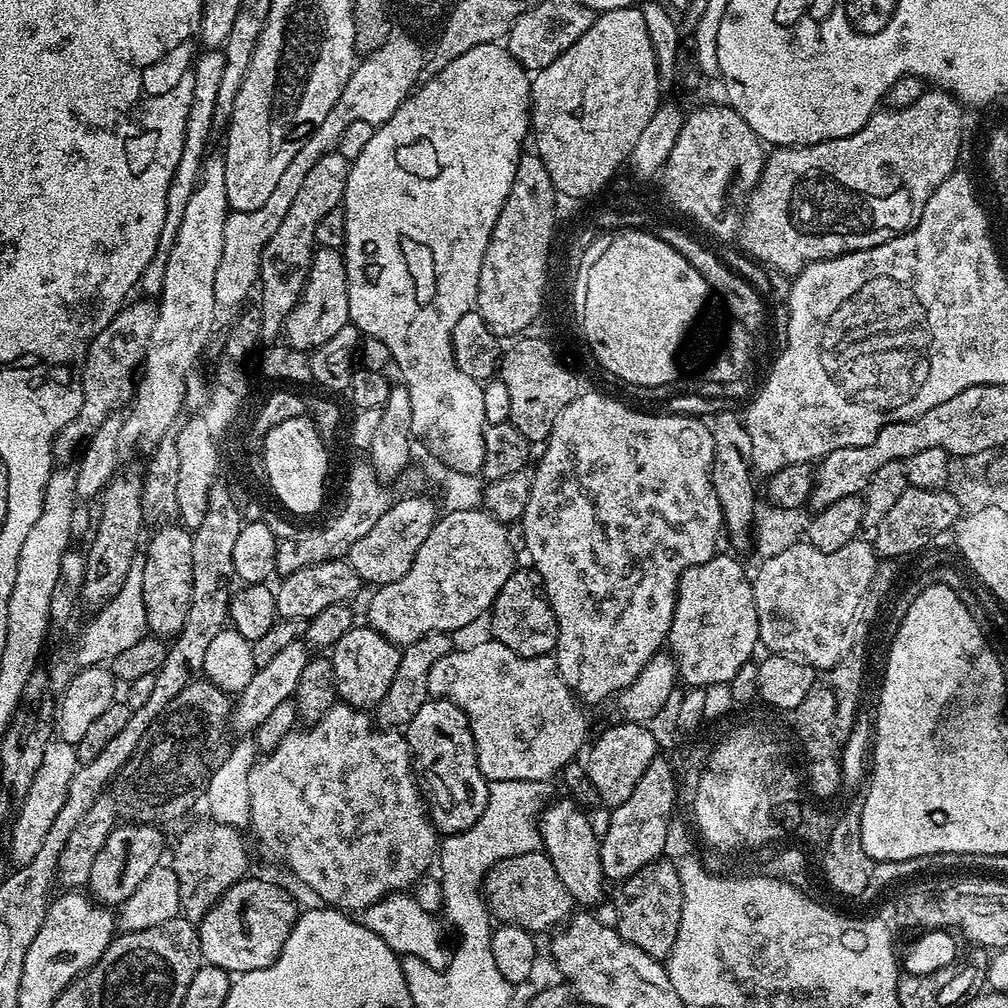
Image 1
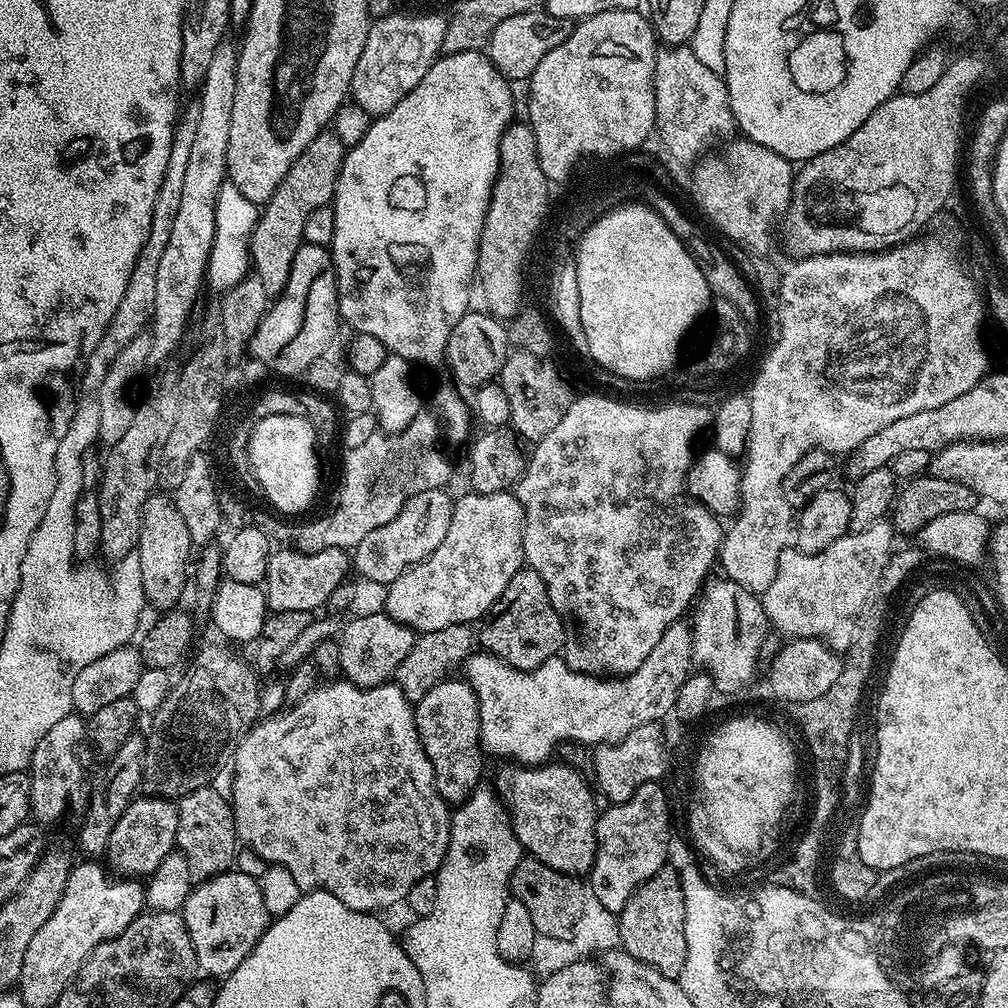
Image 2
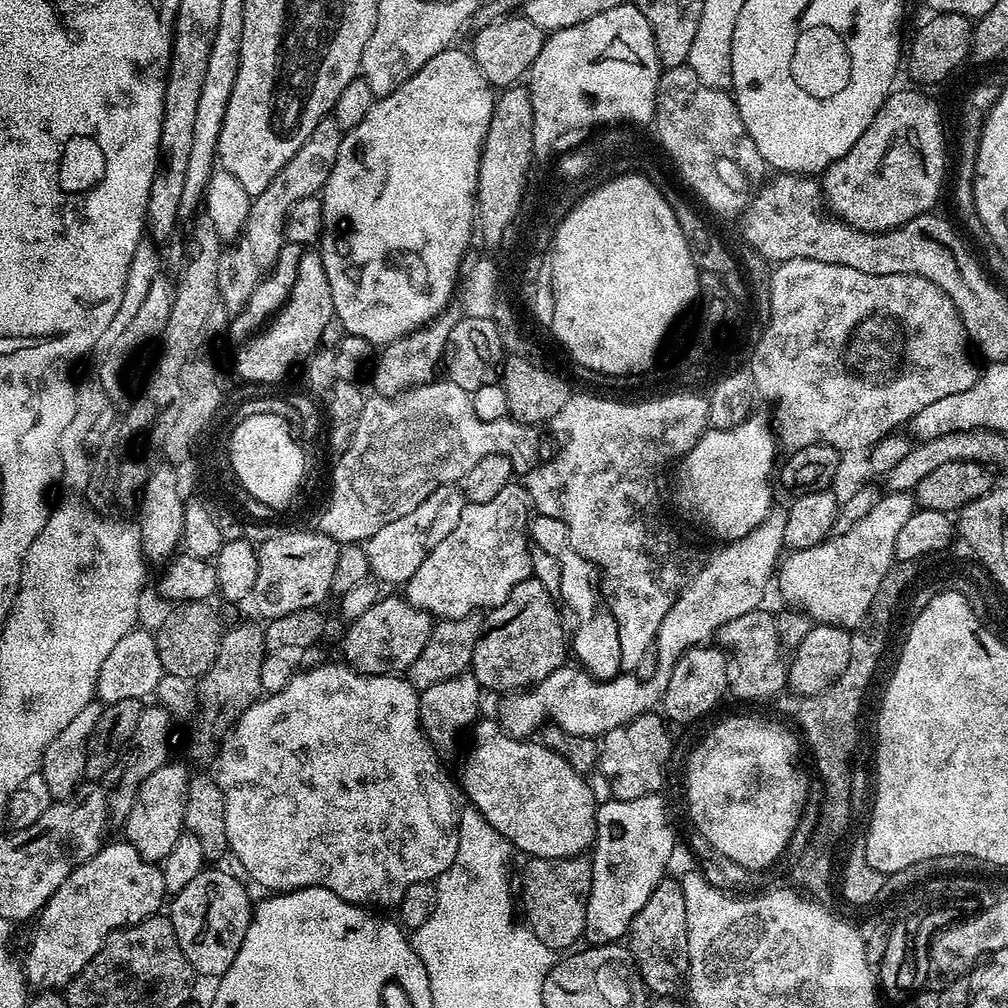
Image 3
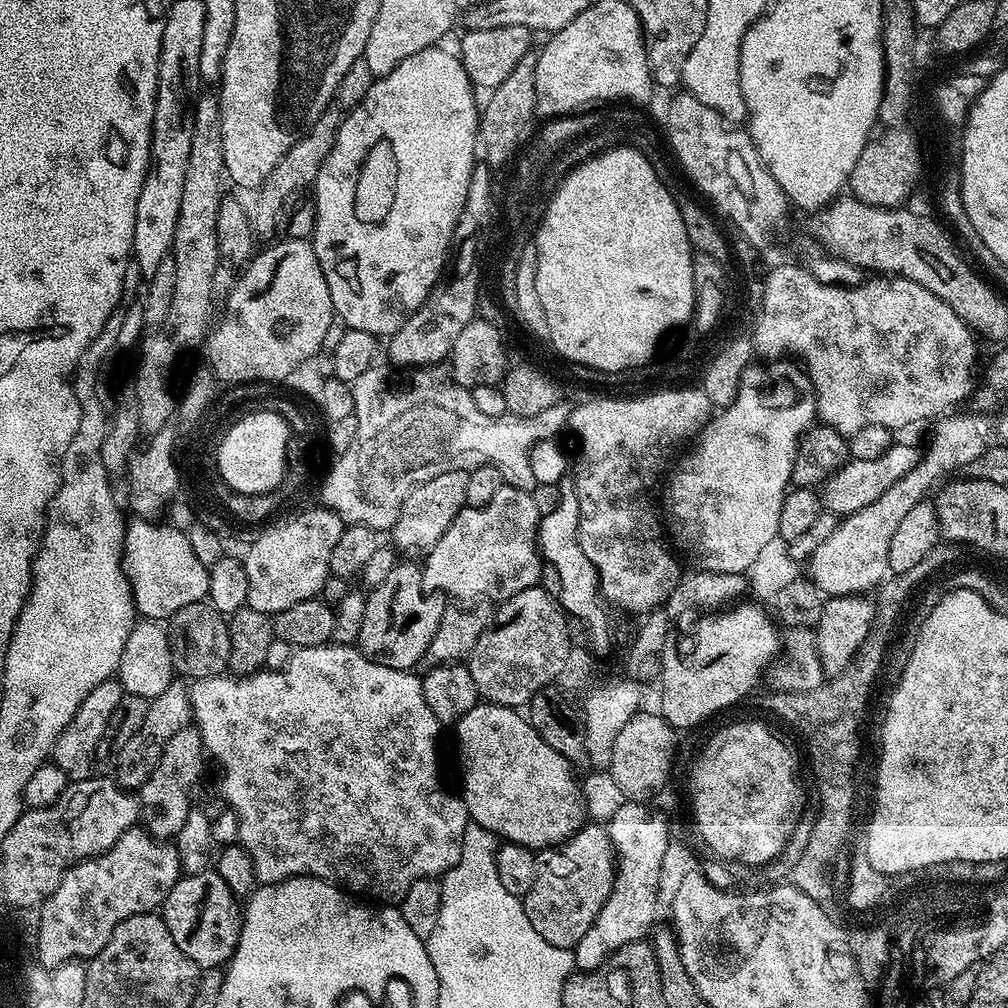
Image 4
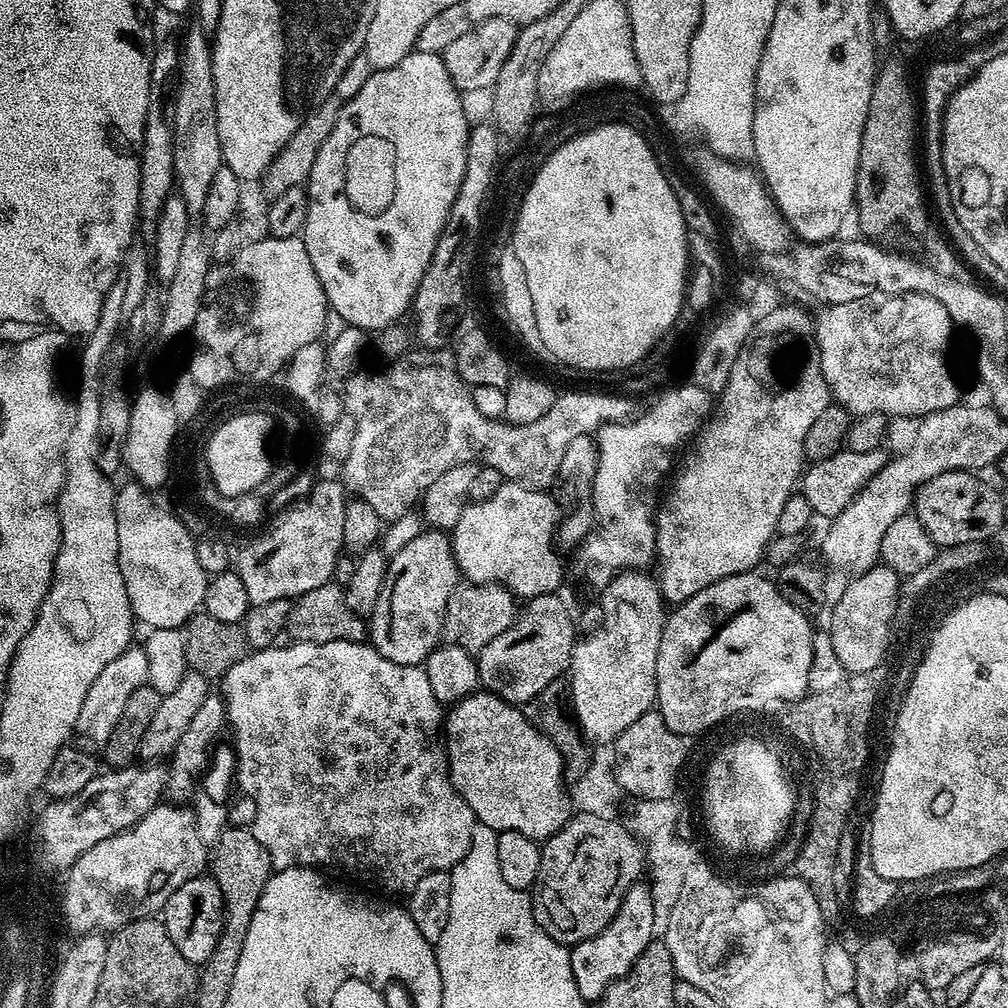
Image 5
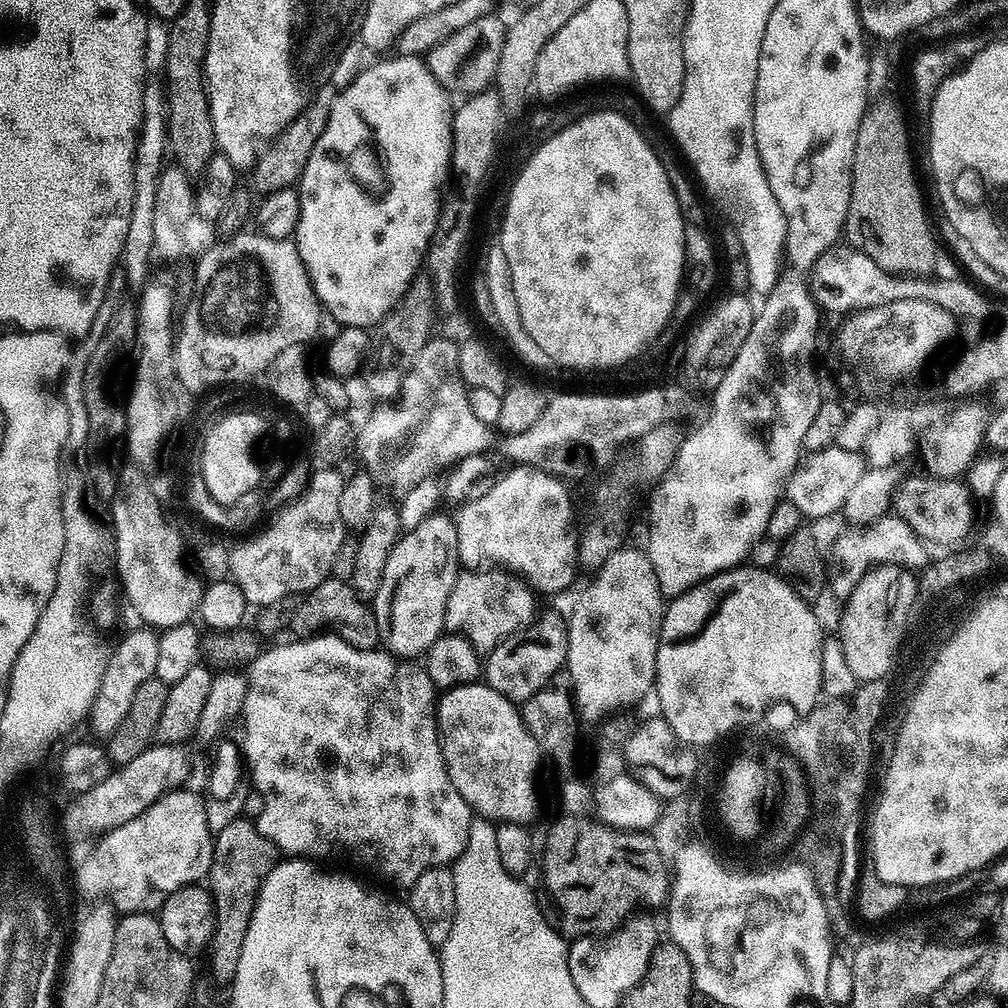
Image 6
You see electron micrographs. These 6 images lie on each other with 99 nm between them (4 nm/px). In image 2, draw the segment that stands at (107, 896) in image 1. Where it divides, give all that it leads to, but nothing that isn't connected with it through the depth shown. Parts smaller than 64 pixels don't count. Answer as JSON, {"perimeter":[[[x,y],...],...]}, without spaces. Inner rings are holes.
{"perimeter":[[[141,795],[133,799],[122,814],[122,818],[118,818],[118,826],[114,826],[114,834],[110,834],[110,846],[106,853],[107,863],[121,877],[147,878],[154,870],[158,870],[158,862],[162,862],[162,858],[166,858],[174,851],[177,834],[176,804],[168,798]]]}

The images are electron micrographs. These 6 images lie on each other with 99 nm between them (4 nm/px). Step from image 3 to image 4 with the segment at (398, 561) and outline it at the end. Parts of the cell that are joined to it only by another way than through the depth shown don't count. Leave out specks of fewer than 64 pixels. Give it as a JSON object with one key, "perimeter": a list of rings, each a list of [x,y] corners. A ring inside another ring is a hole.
{"perimeter":[[[446,471],[437,478],[430,478],[430,482],[422,482],[422,486],[410,490],[390,530],[390,540],[397,553],[405,552],[408,555],[405,557],[420,558],[436,545],[438,538],[446,534],[450,522],[454,522],[454,518],[458,518],[458,514],[466,506],[467,477],[468,473],[464,471]]]}

